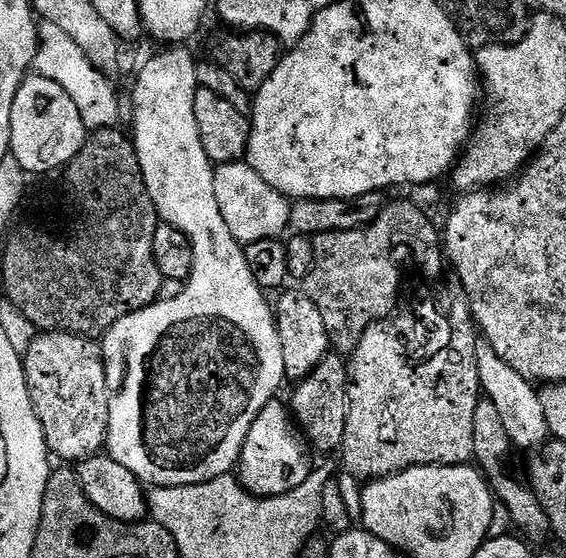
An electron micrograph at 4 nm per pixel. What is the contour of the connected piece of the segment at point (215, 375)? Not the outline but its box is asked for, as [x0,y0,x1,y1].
[101,48,287,487]

